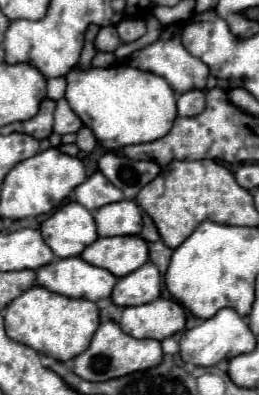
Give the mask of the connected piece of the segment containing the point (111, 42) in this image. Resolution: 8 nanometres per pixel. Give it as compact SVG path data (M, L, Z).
M113 26L101 28L95 42L93 42L93 46L97 50L101 50L101 52L113 52L119 44L121 44L121 40L119 40L119 34L117 34L117 30Z

